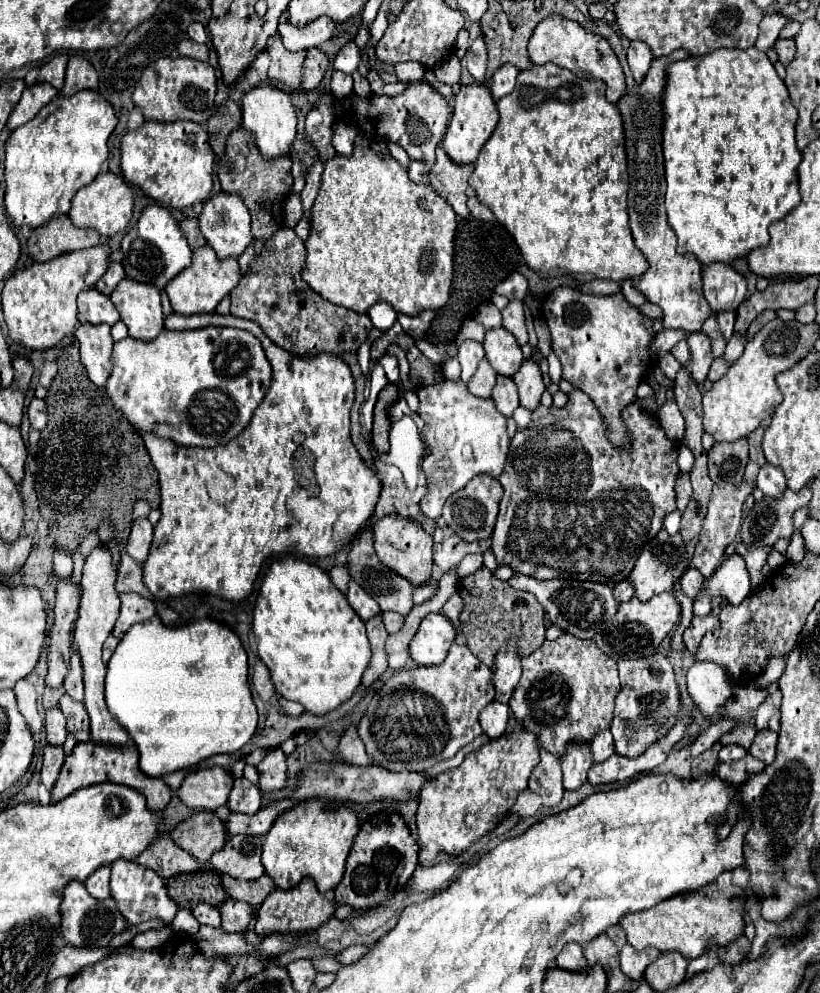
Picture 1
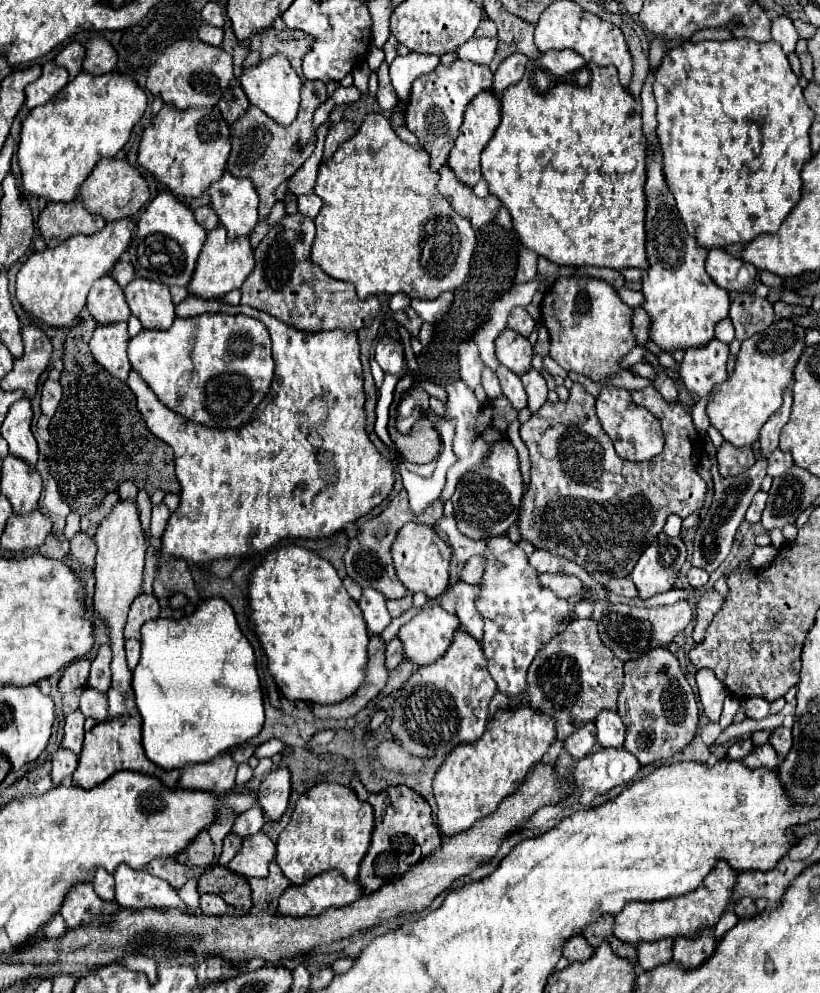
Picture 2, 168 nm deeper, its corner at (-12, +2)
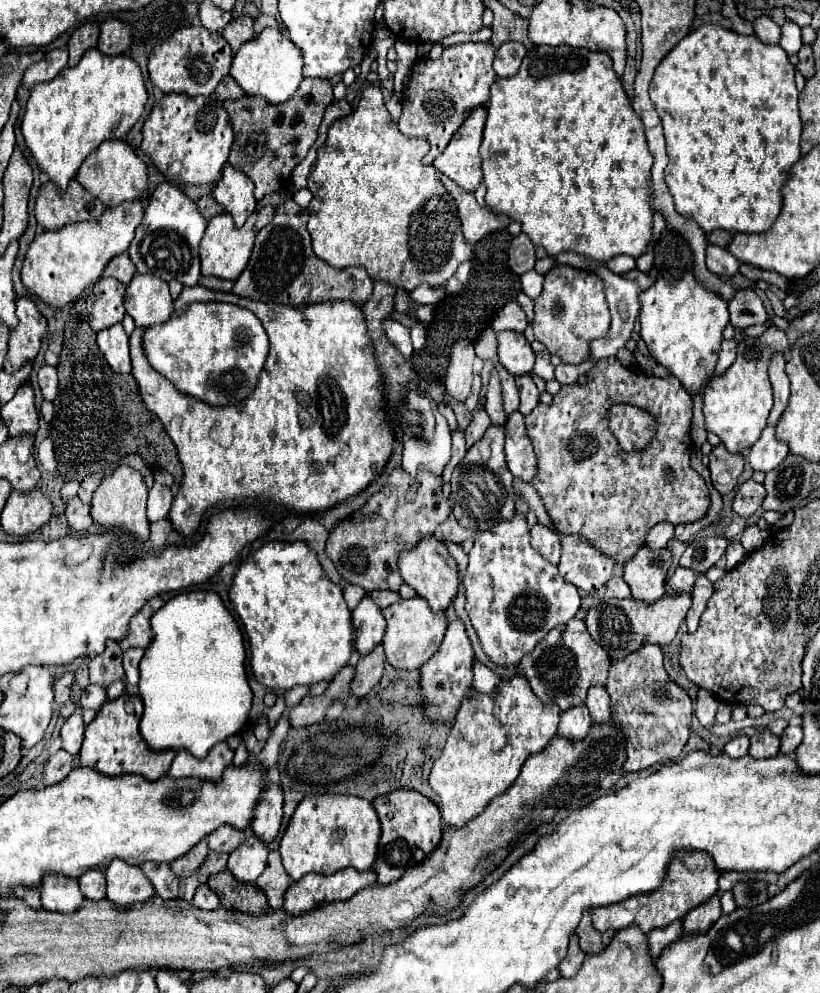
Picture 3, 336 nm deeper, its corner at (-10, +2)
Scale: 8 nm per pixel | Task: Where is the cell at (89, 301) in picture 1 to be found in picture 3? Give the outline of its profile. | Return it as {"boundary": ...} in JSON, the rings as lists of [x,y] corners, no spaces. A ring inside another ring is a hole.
{"boundary":[[[102,277],[92,287],[92,293],[88,299],[88,313],[90,313],[90,325],[94,331],[102,331],[116,323],[122,323],[124,293],[126,293],[126,285],[112,277]]]}

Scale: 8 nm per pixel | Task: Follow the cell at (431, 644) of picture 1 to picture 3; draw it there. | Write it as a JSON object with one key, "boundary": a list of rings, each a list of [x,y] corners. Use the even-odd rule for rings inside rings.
{"boundary":[[[414,597],[408,601],[398,601],[398,603],[390,605],[388,609],[384,609],[384,617],[388,623],[386,635],[382,641],[384,651],[386,651],[386,659],[392,667],[408,669],[408,671],[420,669],[420,665],[426,663],[434,655],[434,651],[442,643],[446,627],[448,627],[444,611],[434,613],[430,609],[430,605],[420,597]]]}

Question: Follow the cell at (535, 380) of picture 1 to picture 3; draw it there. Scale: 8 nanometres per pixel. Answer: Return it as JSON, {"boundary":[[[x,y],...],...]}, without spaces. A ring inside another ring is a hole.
{"boundary":[[[520,375],[516,377],[516,385],[520,389],[520,413],[528,415],[540,401],[540,393],[538,387],[534,385],[530,375]]]}

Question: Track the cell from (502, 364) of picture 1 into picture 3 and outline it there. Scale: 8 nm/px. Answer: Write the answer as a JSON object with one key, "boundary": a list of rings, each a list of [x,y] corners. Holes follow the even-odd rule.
{"boundary":[[[500,331],[496,333],[498,339],[498,357],[500,363],[512,375],[530,373],[534,367],[534,351],[526,341],[524,333],[516,331]]]}

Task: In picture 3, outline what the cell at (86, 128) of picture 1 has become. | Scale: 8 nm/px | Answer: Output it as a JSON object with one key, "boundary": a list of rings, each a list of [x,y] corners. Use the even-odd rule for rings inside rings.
{"boundary":[[[92,49],[84,53],[78,67],[66,67],[66,71],[62,71],[52,83],[40,83],[32,89],[22,119],[22,135],[40,171],[44,171],[48,179],[54,185],[58,185],[58,189],[66,189],[68,181],[76,177],[84,159],[92,151],[96,151],[96,147],[104,139],[122,139],[134,127],[134,123],[144,113],[146,101],[148,101],[148,93],[144,87],[144,79],[140,67],[136,67],[132,59],[122,55],[106,57],[100,55],[98,49]]]}

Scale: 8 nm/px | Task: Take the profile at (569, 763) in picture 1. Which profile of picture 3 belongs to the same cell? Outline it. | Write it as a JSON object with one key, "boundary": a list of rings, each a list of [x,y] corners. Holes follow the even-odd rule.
{"boundary":[[[570,707],[562,713],[558,735],[568,741],[582,741],[588,735],[588,729],[592,727],[592,719],[588,715],[588,707]]]}

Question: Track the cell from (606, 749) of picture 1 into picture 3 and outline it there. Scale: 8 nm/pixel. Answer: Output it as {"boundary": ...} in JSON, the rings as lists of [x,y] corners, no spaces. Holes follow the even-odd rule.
{"boundary":[[[592,687],[592,691],[588,691],[588,709],[590,709],[590,717],[594,723],[606,723],[612,715],[612,705],[610,705],[610,695],[606,691],[606,687]]]}

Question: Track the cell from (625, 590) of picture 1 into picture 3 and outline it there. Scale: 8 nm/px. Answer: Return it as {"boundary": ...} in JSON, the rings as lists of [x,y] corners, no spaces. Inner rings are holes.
{"boundary":[[[610,577],[610,581],[604,585],[606,587],[606,597],[630,597],[630,587],[622,577]]]}

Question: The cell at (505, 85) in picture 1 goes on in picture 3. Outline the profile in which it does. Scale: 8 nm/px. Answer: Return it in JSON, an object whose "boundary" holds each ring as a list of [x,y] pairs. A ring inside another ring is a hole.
{"boundary":[[[510,41],[510,43],[504,43],[498,51],[496,51],[496,57],[494,57],[494,71],[498,77],[514,77],[520,69],[520,63],[526,55],[526,49],[524,45],[516,43],[516,41]]]}

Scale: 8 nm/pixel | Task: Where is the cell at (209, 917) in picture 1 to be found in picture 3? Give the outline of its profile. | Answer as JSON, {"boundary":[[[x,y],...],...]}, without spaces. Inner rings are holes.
{"boundary":[[[206,883],[198,887],[198,891],[196,891],[192,903],[194,903],[198,909],[206,909],[206,911],[208,911],[208,909],[218,909],[218,907],[220,907],[220,899],[218,899],[218,895],[212,893],[210,887],[208,887]]]}

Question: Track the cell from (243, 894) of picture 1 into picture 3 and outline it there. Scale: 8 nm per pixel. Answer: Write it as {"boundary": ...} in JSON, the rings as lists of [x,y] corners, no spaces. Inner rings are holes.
{"boundary":[[[270,851],[266,869],[264,869],[264,873],[256,879],[256,885],[264,891],[270,909],[280,909],[280,907],[282,907],[282,899],[284,899],[284,893],[286,893],[286,889],[288,889],[290,883],[292,883],[292,881],[290,881],[288,873],[284,871],[284,867],[282,867],[282,863],[280,863],[278,851]]]}

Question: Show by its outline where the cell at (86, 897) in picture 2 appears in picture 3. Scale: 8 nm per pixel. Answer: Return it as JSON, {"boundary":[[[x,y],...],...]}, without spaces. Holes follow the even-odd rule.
{"boundary":[[[44,875],[40,897],[46,911],[58,913],[74,913],[86,899],[80,893],[78,879],[64,875]]]}

